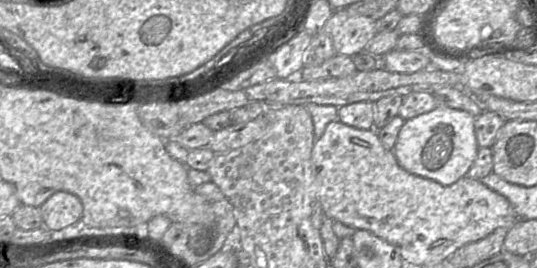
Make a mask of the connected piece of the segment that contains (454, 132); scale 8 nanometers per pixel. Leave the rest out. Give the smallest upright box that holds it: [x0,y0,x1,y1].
[393,105,479,186]

